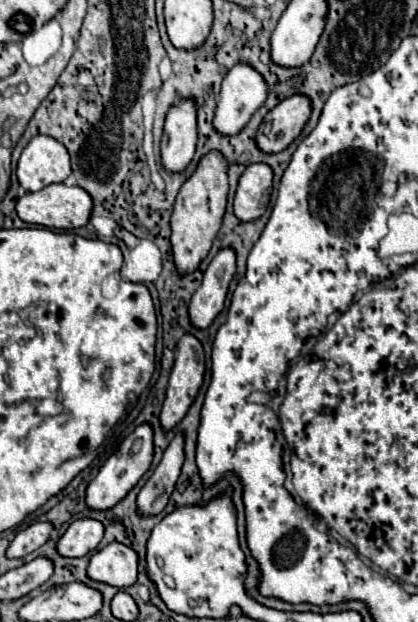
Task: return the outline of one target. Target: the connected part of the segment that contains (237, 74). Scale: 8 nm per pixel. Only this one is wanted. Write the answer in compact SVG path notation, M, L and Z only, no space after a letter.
M246 62L236 64L222 82L214 128L226 136L240 132L250 116L266 102L266 96L268 84L264 76Z

